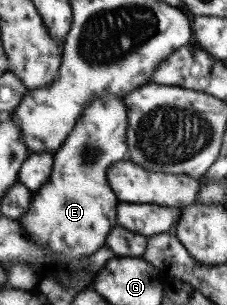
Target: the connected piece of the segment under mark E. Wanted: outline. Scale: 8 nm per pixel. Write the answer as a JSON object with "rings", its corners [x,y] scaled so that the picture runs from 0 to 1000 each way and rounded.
{"rings":[[[427,311],[374,344],[357,384],[278,475],[238,498],[238,534],[216,590],[141,630],[137,666],[110,705],[84,715],[110,770],[154,800],[207,813],[251,846],[304,862],[317,846],[396,843],[463,807],[471,767],[520,738],[515,682],[529,656],[471,590],[471,557],[507,531],[559,525],[559,344],[537,315]]]}

